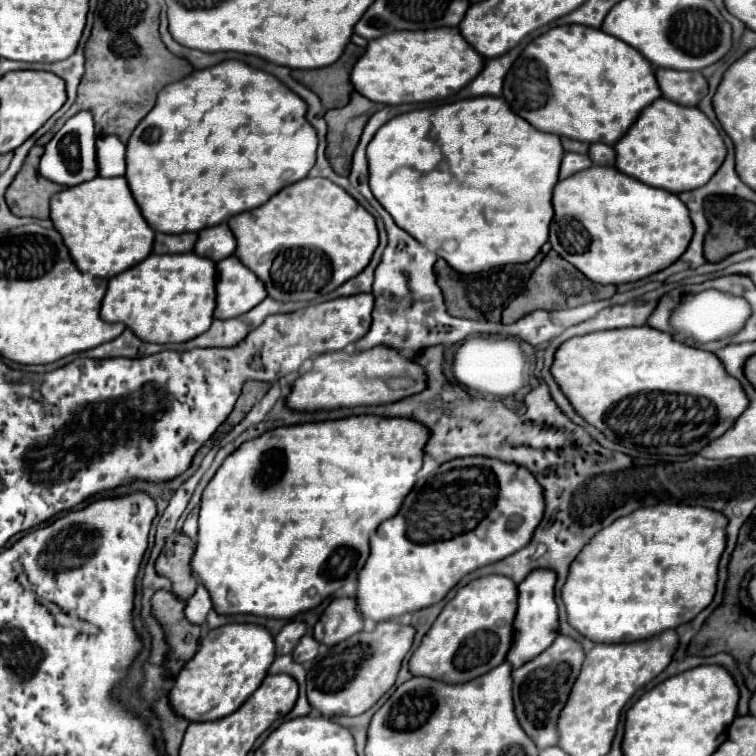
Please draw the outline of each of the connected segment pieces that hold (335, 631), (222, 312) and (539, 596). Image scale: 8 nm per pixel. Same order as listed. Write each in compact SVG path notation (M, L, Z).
M351 595L333 599L329 603L329 607L323 611L323 615L313 627L313 637L319 643L335 645L337 641L345 641L345 637L351 637L361 629L363 629L363 617L357 609L357 599Z
M237 255L225 257L217 263L217 319L231 319L253 309L267 297L263 281L245 267Z
M533 569L525 581L519 583L519 609L515 617L515 643L509 649L507 661L513 665L513 669L525 665L539 653L543 653L557 637L559 633L559 613L555 603L555 581L557 573L553 569Z

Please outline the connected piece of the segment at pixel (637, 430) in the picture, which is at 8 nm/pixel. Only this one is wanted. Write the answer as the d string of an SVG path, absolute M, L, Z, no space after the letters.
M649 325L643 327L625 327L625 329L613 329L613 331L597 331L591 335L583 335L583 337L573 337L569 341L565 341L559 351L557 357L553 361L551 373L555 377L555 381L561 385L563 393L569 397L569 401L573 403L573 407L577 409L577 413L581 413L581 417L585 417L585 421L589 421L591 425L595 425L597 429L601 429L601 433L605 433L605 437L609 437L615 443L621 443L625 447L635 447L641 453L649 453L649 455L697 455L703 447L707 447L713 439L721 437L725 431L729 431L735 421L739 419L739 415L749 407L749 399L741 387L741 383L729 375L723 367L723 363L719 361L719 357L715 353L697 349L697 347L689 347L685 343L679 343L671 337L671 333L667 331L657 331Z

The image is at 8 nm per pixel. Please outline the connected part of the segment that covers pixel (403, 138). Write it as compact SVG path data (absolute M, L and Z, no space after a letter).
M471 97L455 103L445 103L437 107L417 109L403 115L393 117L389 123L385 123L373 137L373 141L367 147L367 159L369 159L369 185L377 201L391 213L395 223L405 229L411 237L415 237L421 245L425 245L429 251L433 251L437 257L443 257L457 273L479 273L493 267L509 265L509 263L527 263L531 261L543 247L543 243L549 239L549 225L553 219L553 189L559 181L559 167L563 159L563 147L561 139L551 133L541 133L533 129L525 119L517 117L503 97Z

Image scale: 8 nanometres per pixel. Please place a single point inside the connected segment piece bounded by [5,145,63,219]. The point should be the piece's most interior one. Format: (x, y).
(28, 196)

